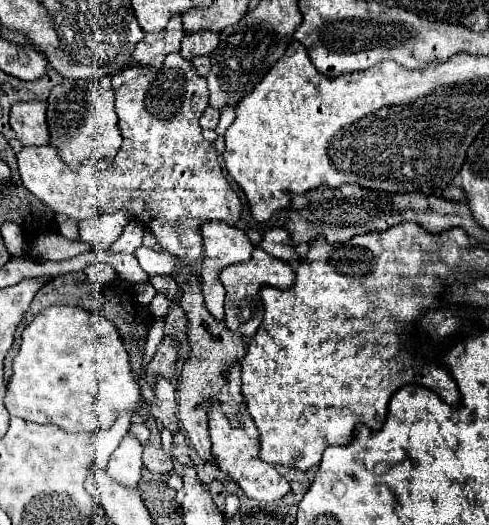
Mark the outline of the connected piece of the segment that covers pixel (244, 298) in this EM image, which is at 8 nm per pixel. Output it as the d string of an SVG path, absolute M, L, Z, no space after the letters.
M254 248L250 262L232 264L232 266L224 268L220 274L220 280L226 286L226 320L224 320L226 326L232 332L242 332L244 336L254 336L262 322L262 316L264 316L260 300L258 300L262 286L270 284L278 290L288 290L294 284L294 278L296 278L296 274L288 262L266 254L262 248Z

